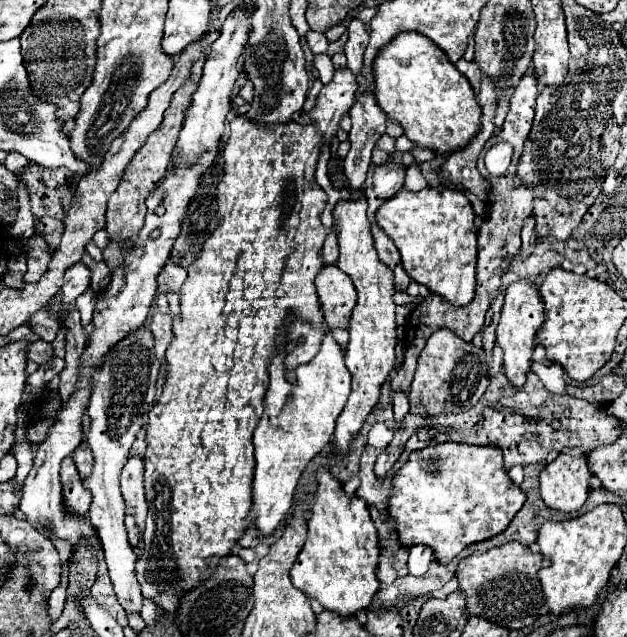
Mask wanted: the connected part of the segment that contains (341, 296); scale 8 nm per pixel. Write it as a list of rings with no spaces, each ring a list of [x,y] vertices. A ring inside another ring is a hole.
[[[323,265],[315,277],[315,285],[329,327],[347,329],[355,307],[355,287],[351,277],[337,269],[337,265]]]

